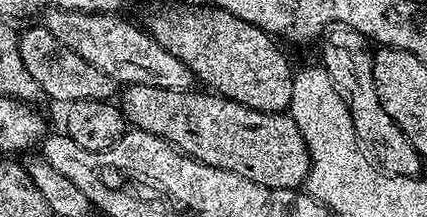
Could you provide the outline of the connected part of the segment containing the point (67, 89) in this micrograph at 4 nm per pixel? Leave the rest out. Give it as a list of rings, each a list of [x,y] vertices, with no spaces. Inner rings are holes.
[[[45,25],[30,27],[19,34],[20,61],[24,61],[24,69],[32,73],[36,85],[40,85],[43,96],[47,100],[55,99],[61,105],[69,105],[76,101],[110,101],[119,94],[119,84],[114,82],[108,73],[100,73],[96,65],[88,65],[80,53],[72,53],[68,45],[56,41]]]

